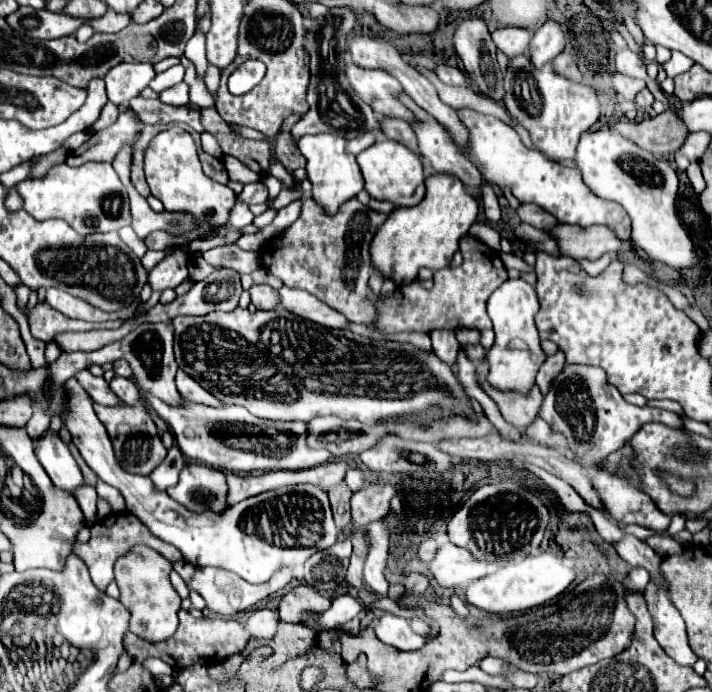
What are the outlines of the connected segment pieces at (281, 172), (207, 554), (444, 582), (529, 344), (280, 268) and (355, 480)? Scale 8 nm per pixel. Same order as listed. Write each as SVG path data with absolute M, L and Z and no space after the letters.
M272 160L272 164L270 164L270 174L276 176L286 188L292 188L292 186L294 186L294 180L290 178L290 174L284 170L284 166L282 166L280 162L274 162L274 160Z
M74 378L66 382L66 388L70 392L70 402L64 412L64 422L86 464L104 482L122 492L128 512L138 516L154 536L174 544L190 564L224 568L252 584L260 584L284 566L302 566L312 554L330 548L338 540L338 528L332 518L326 490L318 490L318 486L310 484L262 492L226 508L222 514L214 514L212 510L186 510L164 490L154 490L154 482L150 482L148 476L136 476L120 468L108 432L92 410L90 396Z
M444 544L430 562L430 572L440 586L466 588L470 582L488 574L488 564L470 554L470 550Z
M508 280L496 288L488 300L488 316L494 322L496 342L488 350L486 358L490 362L488 382L500 390L528 392L534 384L534 376L544 362L544 352L540 348L538 330L534 326L534 316L538 314L536 290L524 280Z
M304 198L300 218L262 246L262 264L270 274L280 278L284 286L314 294L350 322L372 324L374 306L366 300L368 278L372 272L370 242L384 220L386 214L360 204L356 198L344 202L332 216L322 212L312 198Z
M350 468L348 474L346 474L346 482L352 488L352 492L360 492L368 486L368 480L366 480L366 476L360 468Z

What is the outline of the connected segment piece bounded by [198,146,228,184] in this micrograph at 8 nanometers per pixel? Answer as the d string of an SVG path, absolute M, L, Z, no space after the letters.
M198 146L198 150L200 150L200 162L202 162L202 168L204 168L206 176L210 176L212 180L216 180L216 182L220 182L220 184L226 184L226 182L228 182L228 174L226 174L224 164L222 164L218 158L206 154L200 146Z

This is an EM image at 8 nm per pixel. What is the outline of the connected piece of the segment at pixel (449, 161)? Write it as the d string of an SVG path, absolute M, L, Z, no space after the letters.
M404 92L398 94L398 100L414 114L416 122L412 124L412 128L418 138L420 156L434 168L434 172L454 174L468 188L480 186L484 180L482 180L478 168L468 158L464 158L462 152L458 152L458 148L454 146L448 132L434 118L430 118L430 114L426 114L422 108L418 108L414 104L414 100L410 96L406 96Z

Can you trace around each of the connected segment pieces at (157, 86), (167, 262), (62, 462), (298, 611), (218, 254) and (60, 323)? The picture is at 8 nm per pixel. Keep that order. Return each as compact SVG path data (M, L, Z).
M178 64L178 66L168 68L168 70L162 72L162 74L156 74L156 78L150 82L150 88L152 88L154 92L162 92L162 90L166 90L166 88L182 82L182 78L184 78L184 66Z
M174 250L170 256L166 256L160 264L156 264L150 274L148 274L148 284L152 290L166 290L166 288L176 288L188 278L188 268L186 268L186 254L180 250Z
M44 434L42 438L38 438L36 456L38 456L40 464L44 466L44 470L48 472L54 486L58 486L60 490L74 494L78 488L86 486L86 480L84 480L76 460L72 458L68 446L60 440L60 436Z
M310 586L292 588L292 592L286 594L286 604L284 604L284 600L280 602L280 620L300 622L302 612L320 612L322 606L330 606L330 598L322 598Z
M230 244L230 246L218 246L212 248L208 252L202 254L206 262L214 264L214 266L224 266L224 268L232 268L240 274L246 272L254 272L260 268L260 256L258 252L244 252L238 246Z
M38 304L34 310L28 314L30 330L36 340L42 342L54 342L54 338L62 332L82 332L82 330L96 330L96 328L118 328L122 320L118 322L104 322L104 324L92 324L92 322L82 322L82 320L72 320L54 310L52 306Z

